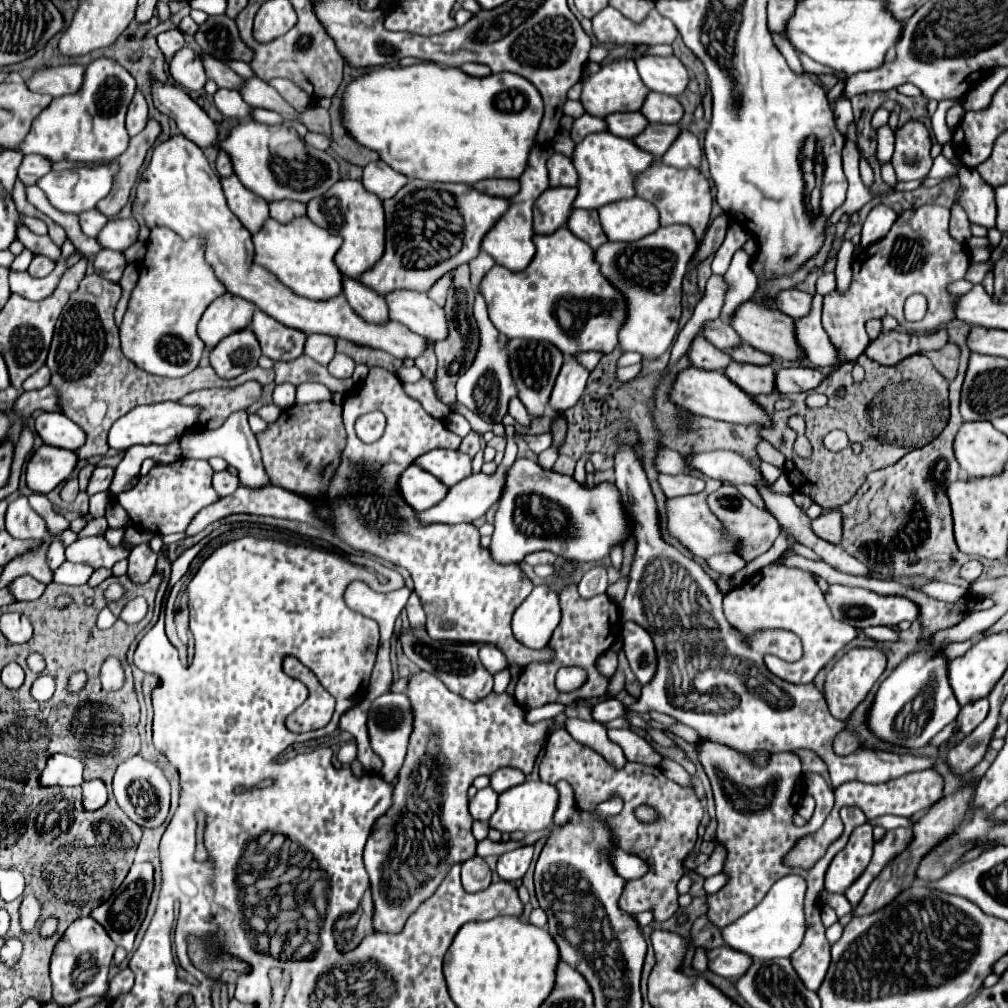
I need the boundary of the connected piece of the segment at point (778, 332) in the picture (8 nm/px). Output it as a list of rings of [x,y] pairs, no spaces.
[[[747,300],[729,318],[729,324],[741,336],[743,342],[747,342],[749,346],[753,346],[753,348],[757,348],[765,354],[773,354],[773,356],[779,356],[779,358],[785,358],[785,360],[803,358],[803,354],[799,352],[799,346],[795,346],[795,338],[793,338],[795,334],[791,332],[793,320],[773,306],[765,306],[765,304],[757,304],[755,300]]]

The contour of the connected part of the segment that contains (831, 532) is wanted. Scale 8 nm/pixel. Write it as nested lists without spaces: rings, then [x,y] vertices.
[[[837,510],[823,512],[819,518],[811,520],[811,530],[827,542],[839,544],[839,540],[841,540],[841,516],[839,516],[839,512]]]

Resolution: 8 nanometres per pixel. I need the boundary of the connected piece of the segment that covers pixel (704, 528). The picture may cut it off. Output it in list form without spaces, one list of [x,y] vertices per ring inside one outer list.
[[[707,480],[707,488],[701,494],[689,494],[689,496],[679,496],[679,498],[671,498],[665,500],[665,528],[667,532],[679,542],[683,544],[683,548],[697,558],[707,558],[719,552],[729,552],[727,544],[719,544],[719,520],[715,520],[715,516],[711,516],[711,510],[705,504],[705,496],[707,492],[713,492],[715,488],[719,488],[721,482],[715,480]]]

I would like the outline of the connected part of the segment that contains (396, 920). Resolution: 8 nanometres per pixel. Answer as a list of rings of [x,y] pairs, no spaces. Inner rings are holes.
[[[425,671],[410,677],[407,696],[413,712],[413,732],[393,790],[393,804],[375,822],[365,844],[365,868],[375,904],[373,928],[391,934],[401,932],[407,918],[433,896],[451,864],[475,856],[477,840],[471,834],[473,818],[467,810],[467,790],[473,780],[503,766],[531,774],[551,728],[551,720],[527,724],[525,710],[507,694],[491,692],[479,702],[469,702],[449,692],[435,674]],[[431,744],[435,748],[443,746],[443,788],[439,786],[439,774],[431,772],[435,764],[441,764],[441,756],[427,758],[433,752]]]

